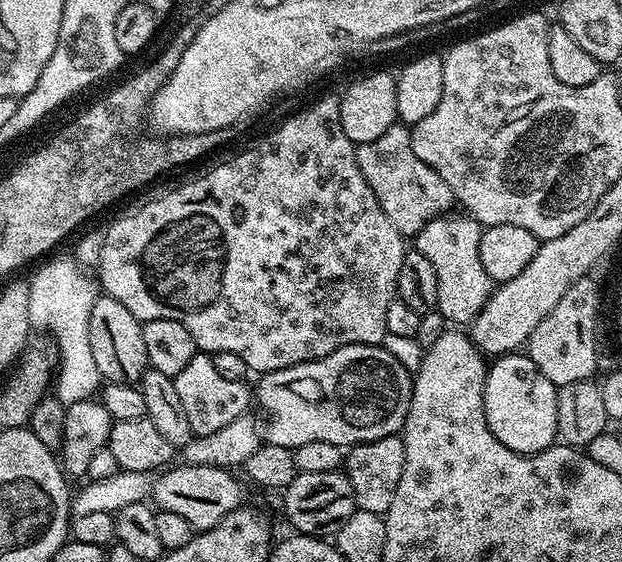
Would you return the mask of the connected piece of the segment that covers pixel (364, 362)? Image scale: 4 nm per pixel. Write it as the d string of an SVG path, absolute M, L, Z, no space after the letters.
M345 345L336 351L332 351L328 355L324 355L315 361L305 361L299 365L292 367L284 367L277 369L271 373L261 374L257 378L258 389L256 385L256 405L262 408L262 413L266 416L266 429L264 425L264 441L267 445L279 445L280 447L288 447L289 449L297 449L304 443L316 443L323 441L324 443L336 443L343 447L353 447L360 443L368 443L376 439L384 439L401 434L403 425L406 424L406 416L408 415L408 407L412 399L412 391L414 390L414 382L412 380L411 370L403 367L392 354L387 351L383 345Z

